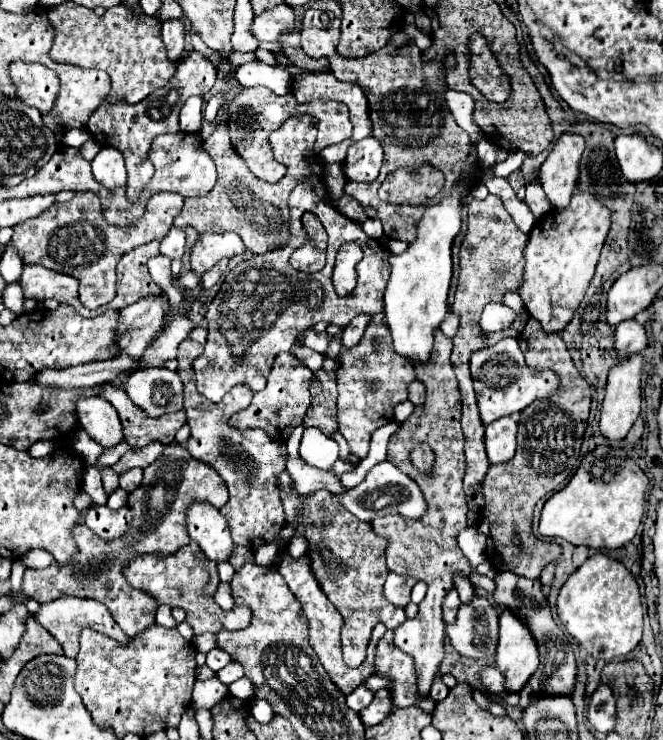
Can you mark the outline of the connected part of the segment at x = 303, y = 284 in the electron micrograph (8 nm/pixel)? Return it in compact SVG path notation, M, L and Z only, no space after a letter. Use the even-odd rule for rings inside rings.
M305 177L289 195L289 241L271 253L253 255L247 261L235 265L215 299L207 309L207 325L209 337L205 351L193 361L193 369L197 375L197 389L203 397L217 403L231 387L247 385L253 393L265 389L267 375L271 371L275 353L289 351L303 329L317 325L319 321L329 321L335 325L349 325L355 315L377 315L383 311L383 293L389 281L389 251L385 251L379 241L367 237L361 229L361 223L351 221L335 207L331 207L325 199L321 199L313 189L313 179ZM303 213L313 213L323 223L329 235L327 249L327 265L319 273L303 273L295 271L289 265L291 253L303 243L305 231L301 225ZM347 241L355 241L361 245L365 257L359 269L359 281L349 297L339 297L333 289L333 267L335 255L339 247Z

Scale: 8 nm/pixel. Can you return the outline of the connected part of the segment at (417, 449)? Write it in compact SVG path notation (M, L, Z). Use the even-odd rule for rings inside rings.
M419 443L413 447L411 451L411 463L415 465L417 471L429 475L433 471L433 463L435 463L435 453L431 451L431 447L427 443Z

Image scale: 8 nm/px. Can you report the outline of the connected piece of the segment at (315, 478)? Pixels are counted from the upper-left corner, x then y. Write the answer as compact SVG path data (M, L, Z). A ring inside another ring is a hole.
M297 427L289 441L287 441L287 473L293 481L293 487L297 491L297 495L307 495L307 493L315 493L319 489L327 489L335 495L345 493L347 489L343 489L343 485L329 473L317 467L307 465L297 449L297 441L299 441L299 433L303 433L303 427Z

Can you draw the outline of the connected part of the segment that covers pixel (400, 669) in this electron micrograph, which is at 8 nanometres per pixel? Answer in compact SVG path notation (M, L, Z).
M389 629L385 637L377 645L377 657L375 657L375 667L377 675L389 675L393 677L393 707L411 707L417 705L427 713L433 713L435 703L431 697L427 701L415 701L415 665L413 659L399 651L393 643L395 633Z

